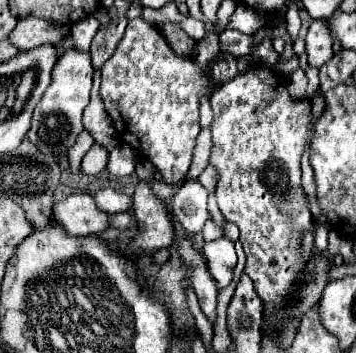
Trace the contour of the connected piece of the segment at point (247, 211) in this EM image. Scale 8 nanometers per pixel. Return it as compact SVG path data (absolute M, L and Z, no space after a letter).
M255 67L221 85L211 99L211 109L215 113L215 121L211 125L211 163L221 175L217 183L219 211L227 221L239 227L239 241L243 243L243 251L247 255L243 273L253 279L255 291L263 301L263 313L273 321L275 311L279 311L285 301L295 297L297 275L303 271L309 257L315 255L315 221L301 187L301 157L309 139L311 101L293 99L287 91L283 75L273 73L269 67Z

